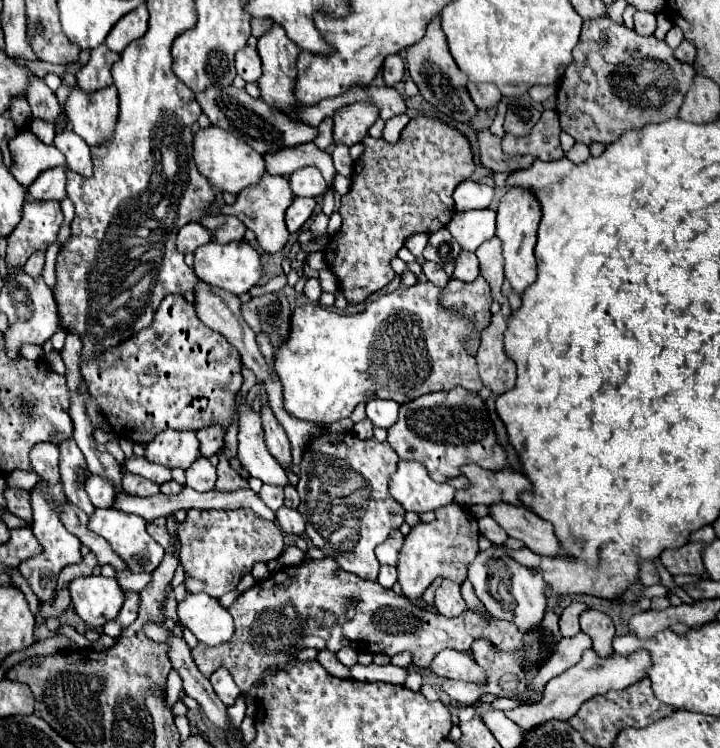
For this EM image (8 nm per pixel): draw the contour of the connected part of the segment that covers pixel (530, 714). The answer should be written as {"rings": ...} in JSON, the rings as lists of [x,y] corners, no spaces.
{"rings":[[[585,650],[579,664],[575,664],[573,668],[555,676],[553,680],[549,680],[549,684],[545,686],[545,696],[539,704],[521,704],[513,710],[507,710],[505,716],[509,720],[513,720],[517,726],[521,726],[525,732],[531,732],[533,728],[537,728],[549,720],[569,720],[579,710],[579,706],[583,702],[587,702],[589,698],[607,694],[607,690],[623,690],[631,684],[635,684],[637,680],[641,680],[645,676],[647,666],[649,666],[649,654],[645,650],[639,650],[639,652],[631,654],[629,658],[615,654],[613,658],[605,658],[605,660],[601,660],[593,650]]]}

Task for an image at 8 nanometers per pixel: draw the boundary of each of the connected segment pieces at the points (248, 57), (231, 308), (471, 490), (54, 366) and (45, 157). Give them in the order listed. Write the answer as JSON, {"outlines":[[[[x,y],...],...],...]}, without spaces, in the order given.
{"outlines":[[[[245,46],[235,54],[235,66],[237,66],[237,74],[245,82],[257,82],[261,78],[261,58],[257,50],[251,46]]],[[[199,280],[199,284],[195,286],[195,314],[197,318],[207,324],[209,328],[213,328],[215,332],[219,332],[221,336],[225,336],[241,354],[241,362],[247,366],[247,368],[261,368],[261,370],[267,370],[269,374],[273,372],[265,358],[261,356],[259,348],[257,348],[257,342],[255,342],[255,332],[249,328],[249,324],[245,324],[243,316],[241,316],[241,302],[237,296],[233,296],[231,292],[225,292],[221,288],[213,288],[211,284],[205,284],[203,280]]],[[[467,464],[461,468],[461,472],[467,476],[469,486],[465,490],[457,490],[455,502],[463,508],[475,504],[495,504],[495,502],[521,504],[519,492],[531,488],[529,480],[511,466],[493,472],[477,468],[477,464]]],[[[51,351],[50,353],[46,354],[46,360],[51,370],[61,375],[65,374],[66,368],[60,352]]],[[[23,130],[13,140],[9,140],[9,150],[13,156],[11,174],[25,188],[41,172],[55,166],[65,166],[65,156],[55,146],[47,146],[41,140],[33,138],[29,130]]]]}

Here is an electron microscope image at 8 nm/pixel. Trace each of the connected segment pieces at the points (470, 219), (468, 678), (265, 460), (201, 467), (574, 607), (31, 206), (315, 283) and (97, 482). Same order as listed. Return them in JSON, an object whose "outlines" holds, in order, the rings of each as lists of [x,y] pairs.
{"outlines":[[[[485,208],[471,212],[455,212],[451,222],[447,224],[447,230],[463,250],[475,252],[483,242],[495,236],[495,210]]],[[[443,650],[435,656],[431,662],[431,670],[441,676],[441,678],[453,678],[453,680],[463,680],[463,682],[473,682],[473,684],[485,684],[487,674],[477,662],[457,650]]],[[[235,394],[235,406],[239,412],[239,462],[251,476],[265,484],[287,486],[285,470],[265,448],[261,436],[261,414],[247,404],[247,396],[243,394]]],[[[199,456],[187,468],[187,486],[197,490],[197,492],[211,492],[215,488],[215,480],[217,480],[215,468],[203,456]]],[[[573,602],[571,606],[567,606],[567,610],[559,618],[559,626],[561,626],[563,636],[575,636],[579,632],[579,614],[583,610],[587,610],[587,606],[581,602]]],[[[27,200],[23,204],[23,218],[19,226],[11,232],[7,238],[7,254],[5,264],[9,270],[9,276],[15,278],[15,268],[23,266],[25,260],[37,252],[47,250],[55,240],[57,232],[63,222],[63,212],[59,208],[59,202],[31,202]]],[[[307,278],[307,280],[305,280],[303,294],[305,294],[311,302],[317,302],[317,300],[319,300],[319,296],[321,296],[321,286],[319,286],[319,280],[317,280],[317,278]]],[[[89,474],[85,479],[85,490],[95,508],[111,508],[115,500],[115,486],[105,476]]]]}

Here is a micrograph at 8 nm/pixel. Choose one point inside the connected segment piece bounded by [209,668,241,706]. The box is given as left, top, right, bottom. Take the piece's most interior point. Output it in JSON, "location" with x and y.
{"location":[223,683]}

